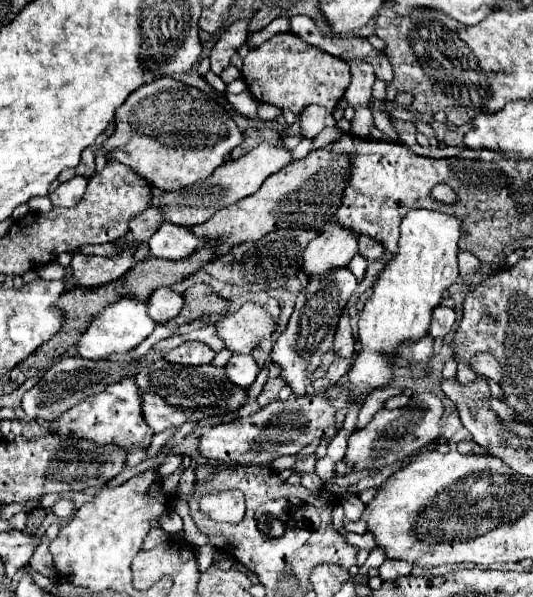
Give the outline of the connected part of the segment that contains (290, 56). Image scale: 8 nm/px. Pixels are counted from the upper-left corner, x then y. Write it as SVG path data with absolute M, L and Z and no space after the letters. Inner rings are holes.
M278 33L264 41L260 47L248 51L242 63L242 79L260 103L290 109L294 115L298 115L312 103L334 111L350 83L350 69L338 57L332 57L322 49L308 45L298 35Z

